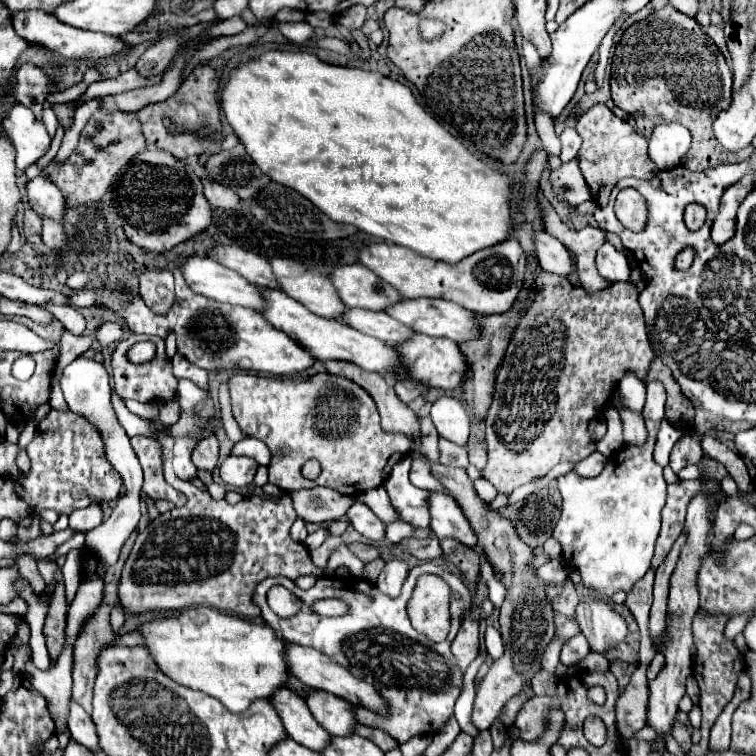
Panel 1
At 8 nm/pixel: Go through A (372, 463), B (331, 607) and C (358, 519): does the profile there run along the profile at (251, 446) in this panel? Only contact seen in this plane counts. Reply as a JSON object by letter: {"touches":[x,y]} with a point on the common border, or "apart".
{"A":{"touches":[266,446]},"B":"apart","C":"apart"}

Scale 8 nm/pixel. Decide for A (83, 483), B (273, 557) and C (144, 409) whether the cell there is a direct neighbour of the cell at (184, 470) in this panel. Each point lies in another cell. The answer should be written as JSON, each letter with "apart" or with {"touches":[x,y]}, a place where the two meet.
{"A":"apart","B":{"touches":[172,465]},"C":"apart"}

